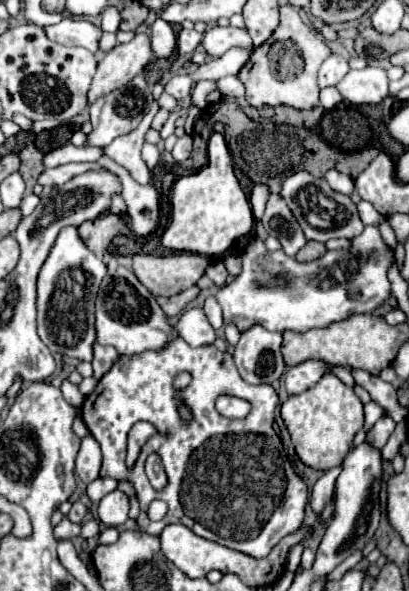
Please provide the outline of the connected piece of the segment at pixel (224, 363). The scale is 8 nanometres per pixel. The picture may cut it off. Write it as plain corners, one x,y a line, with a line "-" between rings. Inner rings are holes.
173,339
169,345
157,351
143,351
133,357
119,357
117,363
111,367
109,373
103,375
95,391
85,397
81,407
81,415
85,425
89,427
91,435
97,439
103,451
103,467
101,477
113,477
117,481
129,479
135,485
137,499
141,503
141,513
137,517
137,525
141,531
149,535
161,535
161,531
171,523
181,523
189,527
195,535
225,545
229,549
247,553
251,557
267,557
269,551
289,533
297,531
303,523
303,511
307,505
307,485
305,481
293,471
287,455
283,453
283,445
279,435
273,429
275,421
275,407
277,395
271,385
249,385
241,379
233,357
227,351
219,351
215,345
203,347
189,347
183,339
-
189,371
193,381
181,389
173,389
173,381
179,373
-
219,395
235,395
247,399
253,409
245,419
227,419
217,413
215,401
-
179,403
185,403
191,411
191,421
181,419
-
137,421
149,421
157,427
157,435
149,437
147,443
141,447
139,459
133,471
125,467
125,453
127,453
127,435
-
157,453
163,461
163,467
169,477
169,485
163,491
155,491
145,475
145,459
147,455
-
153,499
163,499
169,505
169,513
165,519
153,523
147,517
147,507

